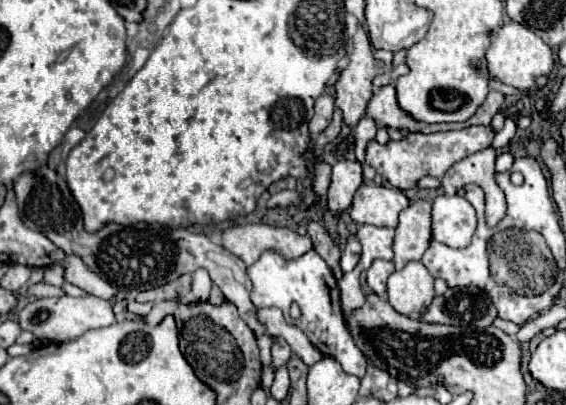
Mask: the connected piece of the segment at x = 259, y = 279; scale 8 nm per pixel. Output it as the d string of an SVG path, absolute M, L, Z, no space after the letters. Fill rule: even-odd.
M315 250L303 254L297 260L285 260L277 252L263 252L261 258L253 266L247 268L247 274L253 282L251 300L257 308L279 308L283 312L285 320L289 324L297 326L309 338L309 342L313 342L313 346L317 346L317 350L323 356L335 358L347 374L355 374L357 378L365 376L367 362L365 362L361 350L351 340L351 336L343 324L337 280ZM291 302L297 302L301 308L299 320L291 320L291 316L289 316Z

